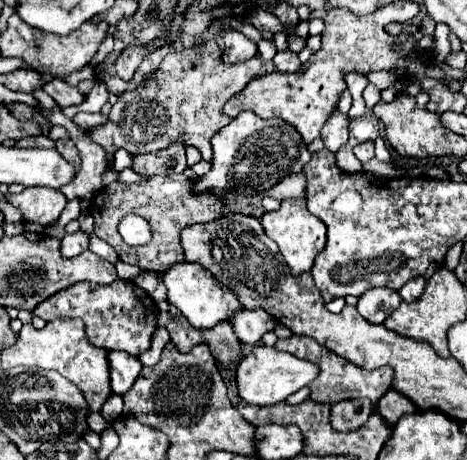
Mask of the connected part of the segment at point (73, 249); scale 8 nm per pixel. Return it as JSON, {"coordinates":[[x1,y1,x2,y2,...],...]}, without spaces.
{"coordinates":[[76,232,76,234,66,234,60,244,60,254,64,258,74,258,88,250,88,234,86,232]]}

